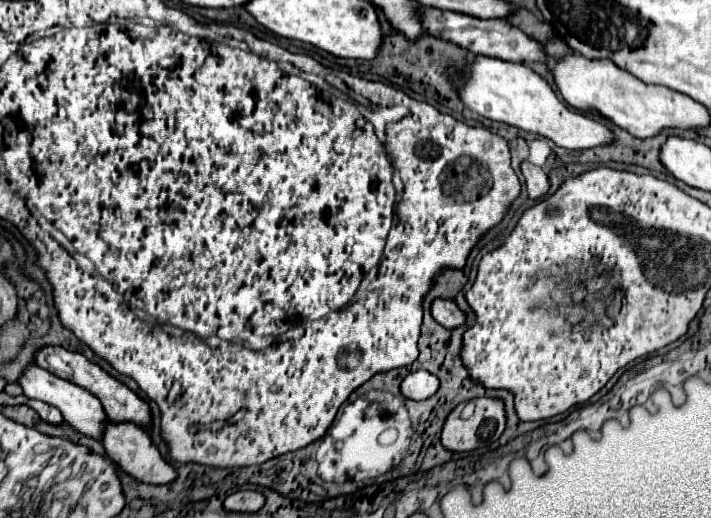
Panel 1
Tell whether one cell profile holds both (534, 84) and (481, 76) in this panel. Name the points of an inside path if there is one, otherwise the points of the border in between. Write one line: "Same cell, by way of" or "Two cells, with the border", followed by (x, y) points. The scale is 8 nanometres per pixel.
Same cell, by way of (486, 81)

